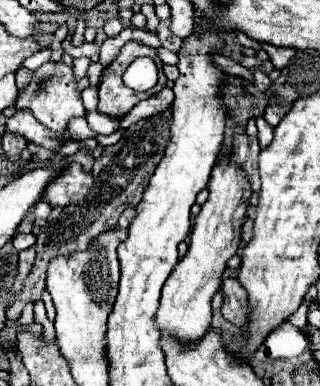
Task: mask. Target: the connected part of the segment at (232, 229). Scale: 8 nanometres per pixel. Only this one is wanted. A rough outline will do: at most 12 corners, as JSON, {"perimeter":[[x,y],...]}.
{"perimeter":[[222,159],[188,253],[162,287],[160,333],[198,343],[252,189]]}

